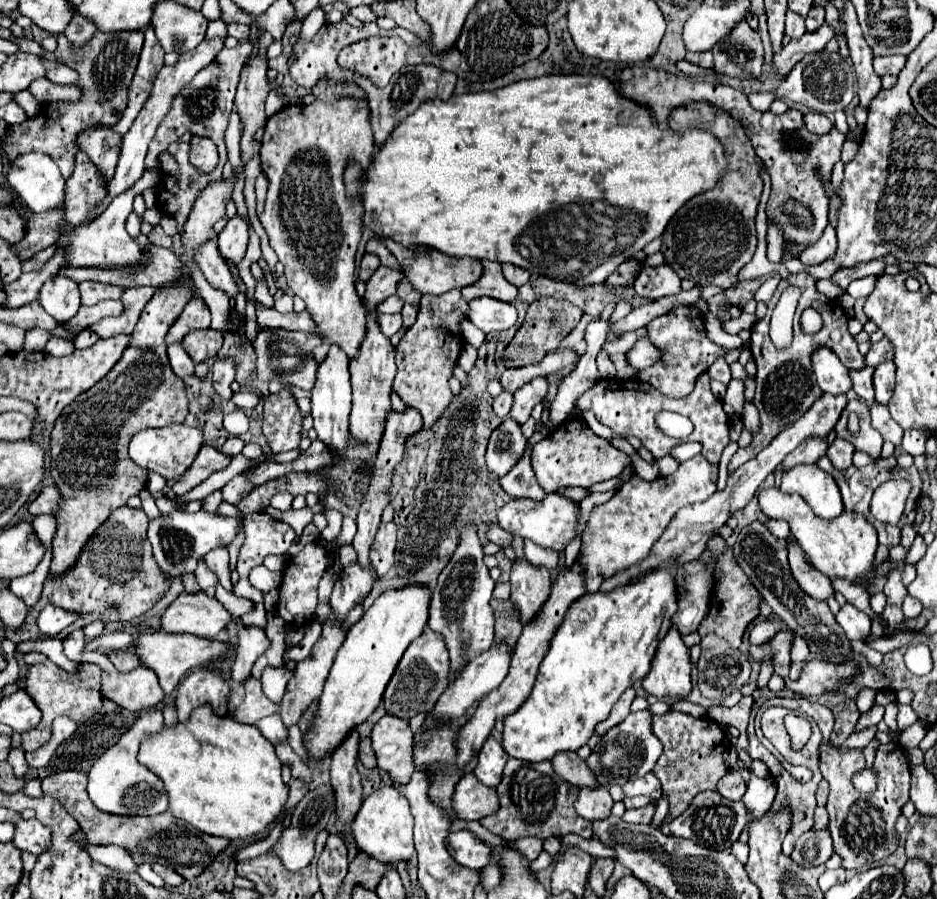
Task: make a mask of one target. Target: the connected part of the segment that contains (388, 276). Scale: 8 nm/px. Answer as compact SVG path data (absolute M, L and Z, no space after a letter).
M380 265L374 275L370 277L370 281L366 283L366 293L362 297L362 305L364 311L368 313L370 309L374 309L380 301L384 301L386 297L396 293L396 285L402 279L402 271L400 269L388 269L384 265Z

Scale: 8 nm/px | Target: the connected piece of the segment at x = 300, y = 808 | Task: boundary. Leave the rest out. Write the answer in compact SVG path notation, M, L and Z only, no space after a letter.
M330 783L320 785L314 791L306 793L304 799L296 805L296 809L292 813L290 827L282 831L280 841L272 847L272 851L282 859L284 867L288 871L300 871L302 867L306 867L312 861L312 855L314 855L314 837L322 829L326 829L326 825L328 825L328 821L330 821L330 817L334 813L336 813L336 793L334 793L334 787Z

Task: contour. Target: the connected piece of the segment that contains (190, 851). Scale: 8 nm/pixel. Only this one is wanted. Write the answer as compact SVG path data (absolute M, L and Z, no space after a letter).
M62 771L56 775L50 775L42 781L44 793L56 797L64 809L78 821L80 829L86 833L88 841L94 845L118 845L130 853L130 857L140 865L140 863L160 863L168 865L176 873L180 873L184 879L194 879L198 877L220 853L230 847L232 841L200 833L186 821L180 821L178 817L172 817L170 811L160 813L156 817L120 817L120 815L110 815L96 805L92 805L88 791L86 791L86 781L88 773L84 771Z

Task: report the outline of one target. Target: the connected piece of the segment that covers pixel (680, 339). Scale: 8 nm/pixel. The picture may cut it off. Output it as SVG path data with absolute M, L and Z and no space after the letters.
M692 305L676 307L664 315L656 317L654 321L650 321L648 323L648 339L664 351L664 357L658 363L654 363L652 367L640 371L638 379L652 383L660 393L672 395L672 397L688 395L694 389L696 377L700 373L704 373L712 365L712 361L716 361L716 357L724 355L724 347L712 343L706 337L704 315L698 313L696 307L692 309Z

